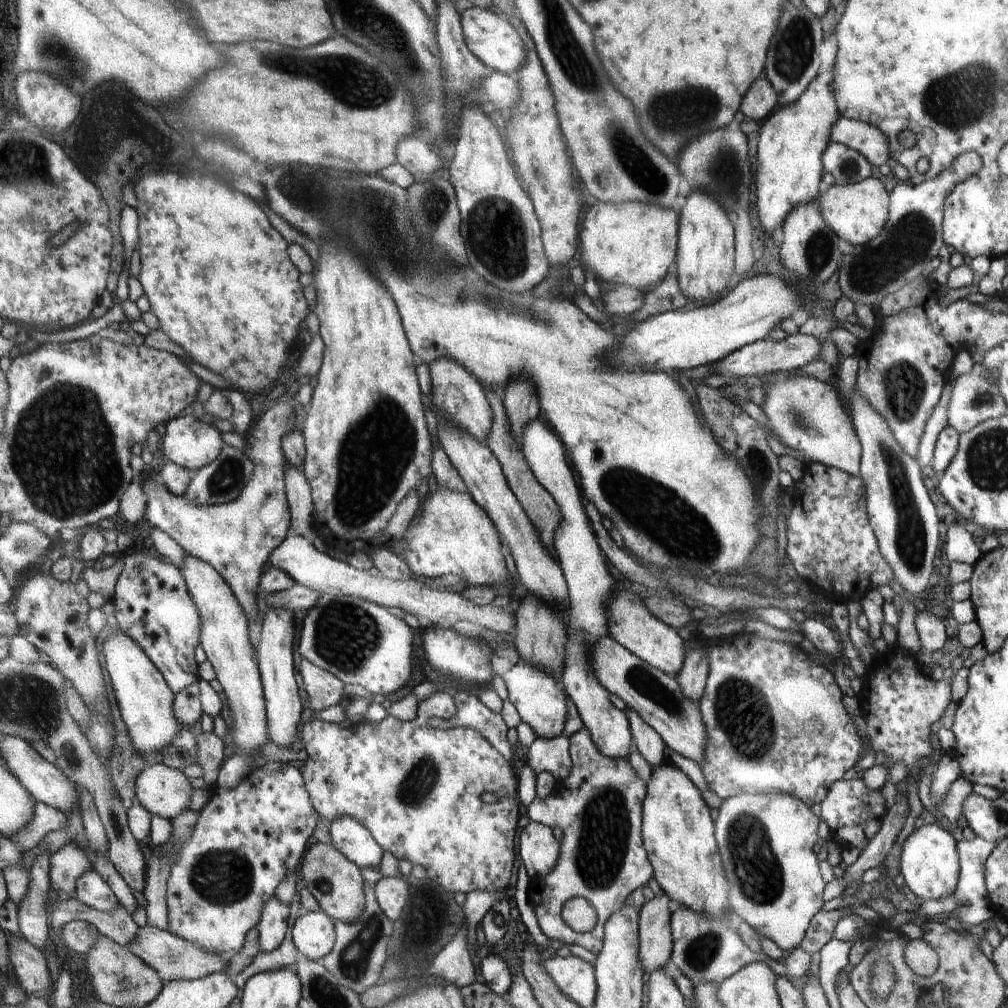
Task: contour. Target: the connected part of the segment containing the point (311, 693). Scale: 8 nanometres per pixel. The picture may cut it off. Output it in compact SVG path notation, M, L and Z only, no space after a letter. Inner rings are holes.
M307 658L301 660L300 672L308 695L306 702L311 717L320 710L326 710L343 700L346 685L340 682L335 674L318 668L312 662L308 662Z

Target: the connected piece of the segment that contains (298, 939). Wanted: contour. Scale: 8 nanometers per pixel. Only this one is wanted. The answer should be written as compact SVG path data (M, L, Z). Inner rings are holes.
M322 910L303 911L293 925L292 938L300 953L320 962L334 946L333 919Z

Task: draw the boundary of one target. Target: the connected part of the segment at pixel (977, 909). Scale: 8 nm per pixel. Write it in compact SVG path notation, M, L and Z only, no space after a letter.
M980 837L958 842L960 870L955 897L960 906L955 916L960 917L960 921L982 924L984 920L994 918L984 880L984 864L998 843Z

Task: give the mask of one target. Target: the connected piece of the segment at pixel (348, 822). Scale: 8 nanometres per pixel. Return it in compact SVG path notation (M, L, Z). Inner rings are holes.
M346 814L332 820L329 829L336 850L341 851L356 866L361 869L379 868L384 856L383 847L362 822Z

